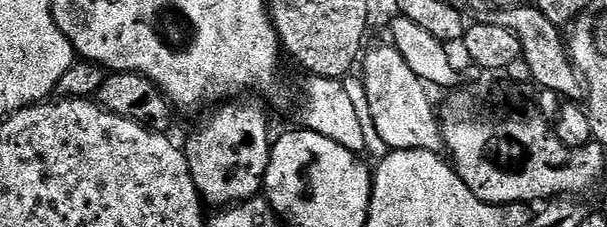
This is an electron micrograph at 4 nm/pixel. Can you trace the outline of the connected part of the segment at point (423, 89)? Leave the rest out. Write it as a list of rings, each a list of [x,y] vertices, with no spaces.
[[[371,47],[364,52],[359,75],[365,81],[367,102],[371,104],[371,117],[375,120],[379,137],[387,141],[390,151],[430,151],[444,156],[445,139],[441,135],[438,112],[435,107],[433,111],[433,103],[429,100],[430,88],[411,73],[396,47]]]

